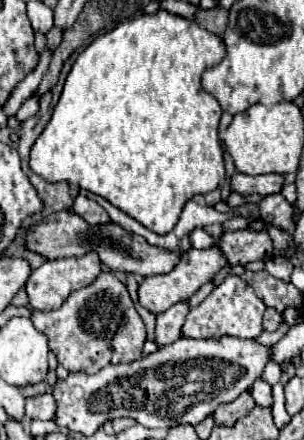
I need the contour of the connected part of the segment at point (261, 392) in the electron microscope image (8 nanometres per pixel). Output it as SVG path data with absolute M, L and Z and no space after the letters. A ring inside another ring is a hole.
M256 379L254 385L248 389L248 393L254 397L254 401L262 407L268 407L272 405L272 395L270 395L270 385L262 379Z

